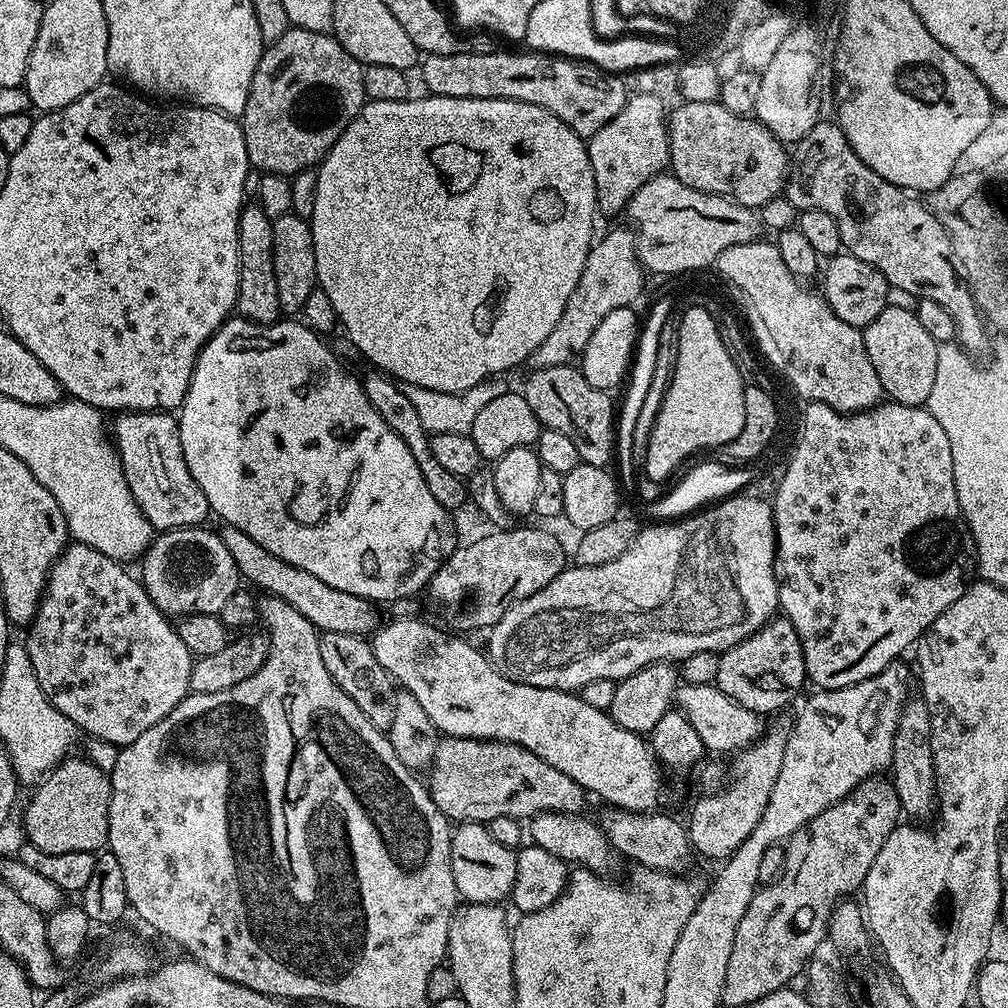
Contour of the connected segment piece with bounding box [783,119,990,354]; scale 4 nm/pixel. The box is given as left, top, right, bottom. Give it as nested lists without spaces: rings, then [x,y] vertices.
[[[821,119],[795,145],[796,152],[794,148],[790,156],[783,195],[787,196],[788,201],[797,210],[826,210],[826,214],[830,214],[830,218],[838,222],[838,230],[844,243],[843,251],[847,255],[874,266],[874,270],[878,270],[887,278],[891,287],[910,290],[910,294],[914,294],[920,300],[938,302],[938,306],[942,306],[942,310],[946,310],[946,314],[950,314],[950,318],[956,324],[955,339],[960,347],[969,354],[982,351],[990,344],[990,339],[981,335],[975,312],[969,303],[970,294],[961,285],[959,277],[954,272],[954,266],[951,265],[951,238],[948,237],[942,222],[936,220],[924,202],[910,195],[905,189],[886,182],[877,172],[870,170],[870,166],[866,166],[866,162],[862,162],[862,158],[858,158],[858,154],[850,146],[839,123],[829,120]]]

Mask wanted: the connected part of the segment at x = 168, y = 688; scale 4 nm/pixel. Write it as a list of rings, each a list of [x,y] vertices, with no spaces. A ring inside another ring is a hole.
[[[69,543],[68,547],[60,553],[60,557],[54,562],[54,566],[48,575],[48,581],[44,587],[44,594],[40,598],[40,605],[36,611],[36,617],[31,624],[27,625],[28,640],[26,647],[30,654],[30,662],[34,665],[34,674],[38,678],[38,686],[50,698],[50,702],[70,722],[76,725],[81,733],[89,732],[87,735],[94,740],[105,740],[117,746],[123,746],[134,742],[134,738],[139,738],[141,734],[146,734],[150,726],[162,722],[178,702],[185,700],[190,695],[190,670],[192,669],[193,655],[190,650],[186,650],[186,642],[182,642],[180,635],[176,633],[173,621],[154,606],[150,594],[146,594],[143,583],[136,580],[127,572],[125,565],[114,558],[106,558],[102,550],[94,550],[94,546],[85,544]]]

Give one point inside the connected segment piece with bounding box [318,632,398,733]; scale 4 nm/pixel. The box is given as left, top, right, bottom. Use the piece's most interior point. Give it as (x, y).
(350, 659)

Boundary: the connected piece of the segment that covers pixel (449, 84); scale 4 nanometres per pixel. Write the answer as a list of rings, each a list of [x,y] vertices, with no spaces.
[[[488,52],[485,56],[461,54],[451,58],[428,58],[419,65],[418,73],[433,96],[482,98],[483,100],[517,100],[550,110],[581,138],[601,130],[627,103],[630,94],[619,75],[597,68],[583,60],[524,52]]]

